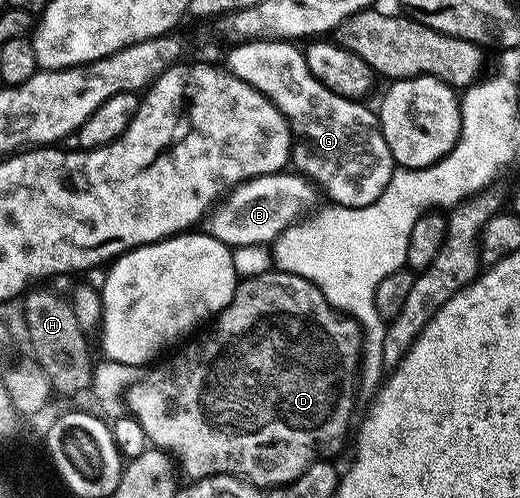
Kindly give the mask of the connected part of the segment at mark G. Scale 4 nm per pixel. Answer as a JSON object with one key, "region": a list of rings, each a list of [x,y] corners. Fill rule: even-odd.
{"region":[[[243,41],[226,57],[225,68],[256,87],[290,122],[292,165],[331,197],[334,205],[368,207],[384,195],[396,168],[384,143],[377,112],[358,99],[341,97],[308,71],[305,52],[288,41]]]}

